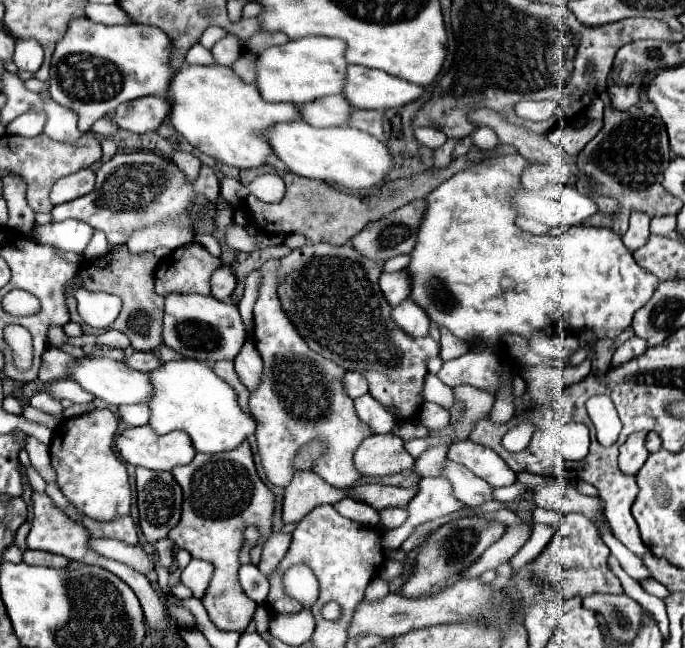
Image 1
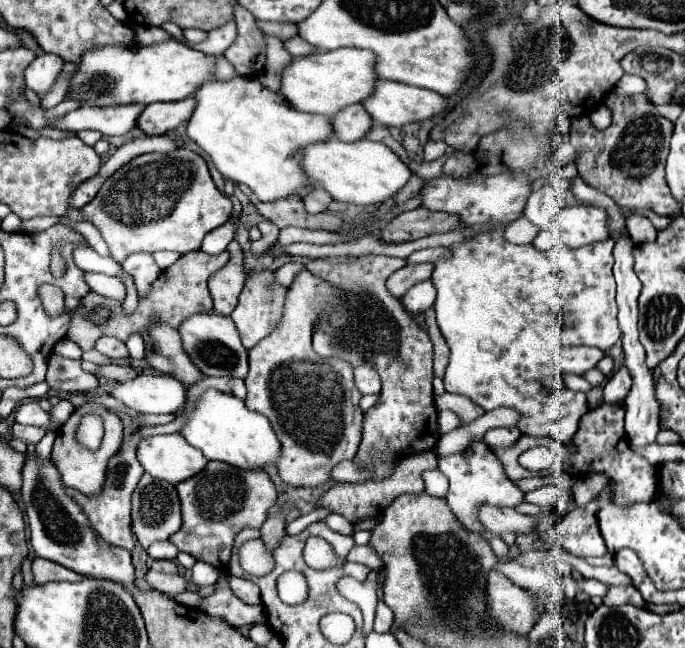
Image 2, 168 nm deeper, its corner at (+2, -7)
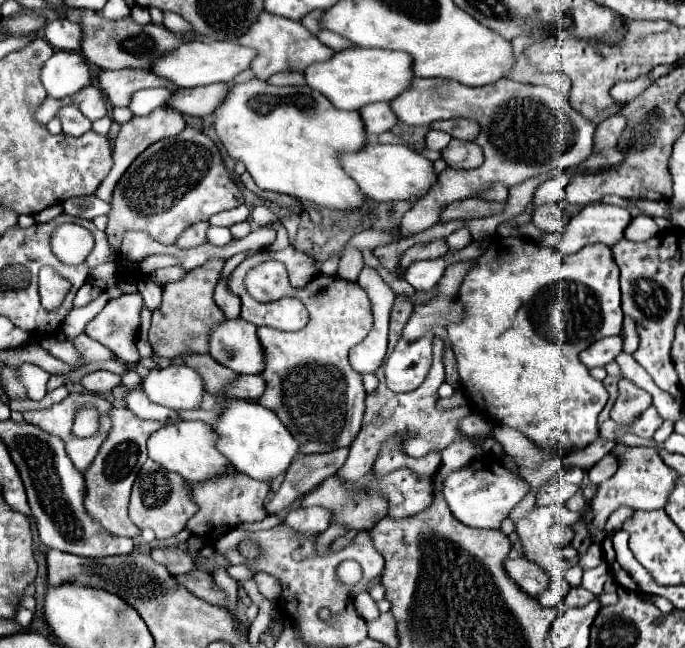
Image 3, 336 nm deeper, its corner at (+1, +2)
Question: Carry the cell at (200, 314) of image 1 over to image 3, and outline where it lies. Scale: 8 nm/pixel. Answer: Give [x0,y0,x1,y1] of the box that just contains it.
[210,318,262,374]

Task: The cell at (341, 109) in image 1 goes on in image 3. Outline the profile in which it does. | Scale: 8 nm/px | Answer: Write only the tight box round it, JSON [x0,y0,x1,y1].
[360,102,398,138]

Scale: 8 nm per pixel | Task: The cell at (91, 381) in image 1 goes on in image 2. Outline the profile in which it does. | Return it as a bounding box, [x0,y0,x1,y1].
[111,375,187,413]

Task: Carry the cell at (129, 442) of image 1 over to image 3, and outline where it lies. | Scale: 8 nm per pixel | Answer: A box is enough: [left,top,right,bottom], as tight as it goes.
[148,422,236,482]

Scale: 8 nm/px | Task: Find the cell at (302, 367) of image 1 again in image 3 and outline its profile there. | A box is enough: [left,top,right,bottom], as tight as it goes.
[245,260,372,454]

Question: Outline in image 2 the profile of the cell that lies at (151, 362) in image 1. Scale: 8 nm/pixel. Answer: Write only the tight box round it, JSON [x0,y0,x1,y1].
[81,361,137,381]

